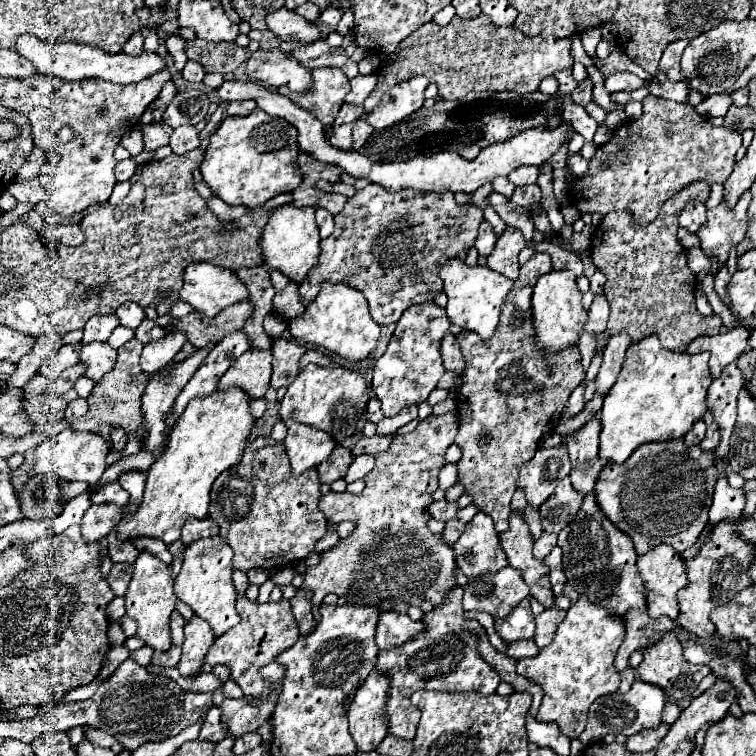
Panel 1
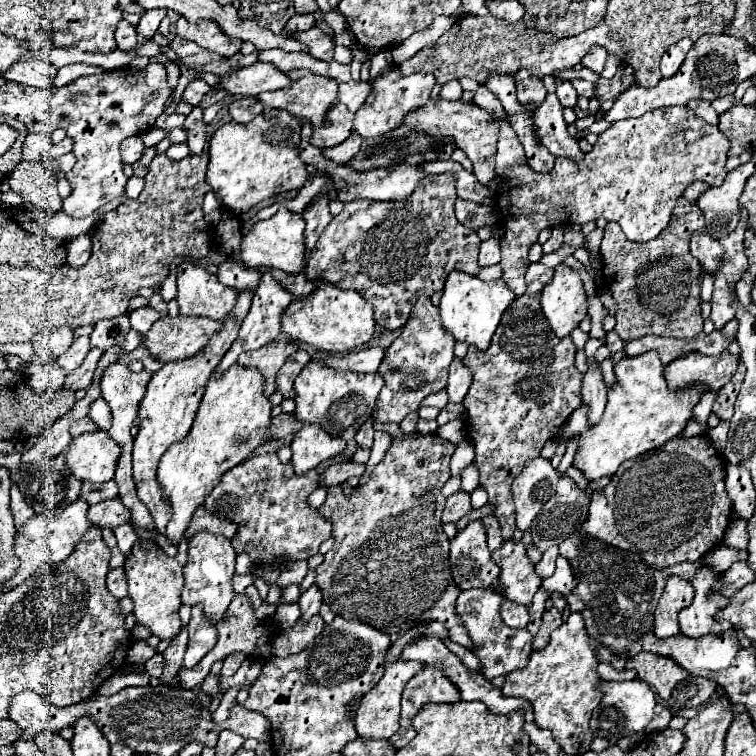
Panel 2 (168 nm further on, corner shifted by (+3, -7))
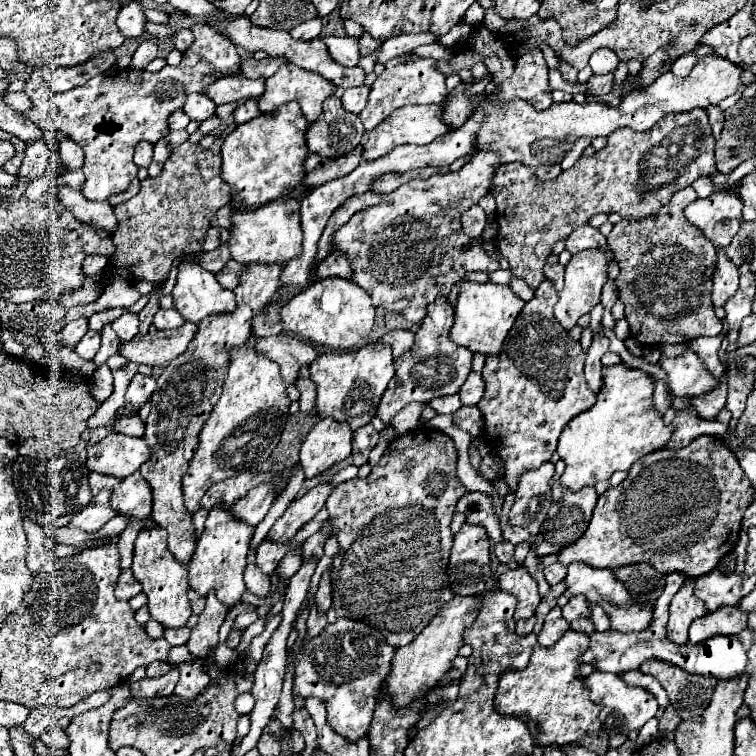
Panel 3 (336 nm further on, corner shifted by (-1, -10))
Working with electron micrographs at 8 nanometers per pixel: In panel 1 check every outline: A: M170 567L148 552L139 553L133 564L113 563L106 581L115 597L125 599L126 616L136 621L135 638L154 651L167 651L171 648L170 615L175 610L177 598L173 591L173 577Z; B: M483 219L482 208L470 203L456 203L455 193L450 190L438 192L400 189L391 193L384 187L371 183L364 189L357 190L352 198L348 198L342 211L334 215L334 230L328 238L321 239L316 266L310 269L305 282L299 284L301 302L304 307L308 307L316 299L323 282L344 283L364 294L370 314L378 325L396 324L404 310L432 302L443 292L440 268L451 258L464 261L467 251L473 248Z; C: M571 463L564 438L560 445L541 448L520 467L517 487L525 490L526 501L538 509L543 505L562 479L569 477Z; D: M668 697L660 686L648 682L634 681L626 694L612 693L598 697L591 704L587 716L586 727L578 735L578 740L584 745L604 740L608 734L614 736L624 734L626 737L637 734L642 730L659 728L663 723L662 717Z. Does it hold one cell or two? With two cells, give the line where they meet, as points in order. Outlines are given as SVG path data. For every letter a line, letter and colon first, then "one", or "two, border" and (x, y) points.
A: two, border (133, 564), (133, 571), (123, 596)
B: one
C: one
D: one

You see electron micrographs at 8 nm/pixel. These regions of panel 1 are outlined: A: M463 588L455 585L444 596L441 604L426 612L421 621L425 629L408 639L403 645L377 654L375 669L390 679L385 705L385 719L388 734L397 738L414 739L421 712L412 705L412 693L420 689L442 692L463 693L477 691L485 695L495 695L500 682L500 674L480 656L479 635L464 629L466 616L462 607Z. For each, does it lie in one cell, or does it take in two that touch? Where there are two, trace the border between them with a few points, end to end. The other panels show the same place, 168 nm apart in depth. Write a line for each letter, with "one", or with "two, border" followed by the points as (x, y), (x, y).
A: one

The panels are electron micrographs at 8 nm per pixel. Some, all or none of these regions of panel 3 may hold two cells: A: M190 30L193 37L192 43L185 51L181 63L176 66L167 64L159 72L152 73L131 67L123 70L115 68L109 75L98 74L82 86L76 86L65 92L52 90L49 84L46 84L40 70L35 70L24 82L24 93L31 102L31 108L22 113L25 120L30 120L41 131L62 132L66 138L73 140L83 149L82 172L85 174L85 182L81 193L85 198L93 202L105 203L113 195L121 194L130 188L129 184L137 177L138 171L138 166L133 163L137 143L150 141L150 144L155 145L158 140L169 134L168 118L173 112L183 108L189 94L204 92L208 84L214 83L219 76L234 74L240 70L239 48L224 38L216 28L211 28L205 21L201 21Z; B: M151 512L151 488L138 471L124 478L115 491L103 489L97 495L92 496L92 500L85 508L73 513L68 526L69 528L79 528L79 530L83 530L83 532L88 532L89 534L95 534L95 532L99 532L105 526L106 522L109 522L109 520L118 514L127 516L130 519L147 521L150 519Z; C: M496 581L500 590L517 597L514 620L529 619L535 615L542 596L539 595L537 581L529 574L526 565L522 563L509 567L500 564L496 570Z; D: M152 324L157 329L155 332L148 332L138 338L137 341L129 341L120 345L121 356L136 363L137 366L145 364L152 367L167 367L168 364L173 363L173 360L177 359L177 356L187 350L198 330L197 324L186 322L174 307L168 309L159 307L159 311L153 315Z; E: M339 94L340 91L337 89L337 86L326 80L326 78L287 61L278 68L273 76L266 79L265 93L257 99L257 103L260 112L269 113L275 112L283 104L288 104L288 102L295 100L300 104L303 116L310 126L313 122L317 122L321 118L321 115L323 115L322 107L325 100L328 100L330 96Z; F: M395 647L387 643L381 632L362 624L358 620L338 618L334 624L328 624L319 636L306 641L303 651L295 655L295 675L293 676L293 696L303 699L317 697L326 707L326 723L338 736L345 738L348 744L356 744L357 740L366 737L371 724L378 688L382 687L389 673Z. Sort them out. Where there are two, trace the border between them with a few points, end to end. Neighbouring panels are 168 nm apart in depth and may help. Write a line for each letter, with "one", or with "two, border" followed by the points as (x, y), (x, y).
A: one
B: two, border (112, 491), (108, 503), (118, 513)
C: one
D: two, border (185, 322), (179, 327), (157, 330)
E: one
F: one

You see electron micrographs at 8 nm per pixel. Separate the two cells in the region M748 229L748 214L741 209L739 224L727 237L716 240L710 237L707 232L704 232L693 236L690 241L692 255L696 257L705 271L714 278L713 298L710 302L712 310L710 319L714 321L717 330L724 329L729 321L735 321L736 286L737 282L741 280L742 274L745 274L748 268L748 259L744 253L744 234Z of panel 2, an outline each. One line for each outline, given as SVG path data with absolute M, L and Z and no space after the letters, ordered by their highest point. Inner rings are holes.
M743 209L740 212L740 220L737 227L719 240L724 248L722 266L712 273L714 278L714 290L712 292L711 315L717 330L724 329L729 321L736 316L736 286L748 268L748 259L745 256L744 240L748 230L748 214Z
M707 232L691 238L690 250L709 275L712 276L712 273L722 266L724 248L719 244L719 240L710 237Z

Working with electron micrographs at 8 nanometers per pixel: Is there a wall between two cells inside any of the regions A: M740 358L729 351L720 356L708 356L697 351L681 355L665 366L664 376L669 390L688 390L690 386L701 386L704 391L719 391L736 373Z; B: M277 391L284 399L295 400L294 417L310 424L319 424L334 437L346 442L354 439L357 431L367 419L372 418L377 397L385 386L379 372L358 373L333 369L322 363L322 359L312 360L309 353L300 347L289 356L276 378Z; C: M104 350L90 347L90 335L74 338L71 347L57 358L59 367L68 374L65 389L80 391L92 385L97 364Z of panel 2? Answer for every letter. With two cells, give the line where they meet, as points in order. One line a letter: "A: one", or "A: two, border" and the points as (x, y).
A: one
B: two, border (311, 359), (293, 381), (295, 399)
C: two, border (91, 347), (80, 364), (67, 373)

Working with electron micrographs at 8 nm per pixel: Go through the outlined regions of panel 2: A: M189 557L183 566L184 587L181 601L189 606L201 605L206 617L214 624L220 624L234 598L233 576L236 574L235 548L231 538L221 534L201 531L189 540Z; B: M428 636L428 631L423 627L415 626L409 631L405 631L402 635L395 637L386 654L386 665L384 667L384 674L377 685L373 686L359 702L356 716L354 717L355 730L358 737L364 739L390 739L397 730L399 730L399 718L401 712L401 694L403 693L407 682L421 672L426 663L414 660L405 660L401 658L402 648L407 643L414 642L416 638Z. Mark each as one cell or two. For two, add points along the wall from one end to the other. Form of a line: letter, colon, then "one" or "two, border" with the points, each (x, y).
A: one
B: one

